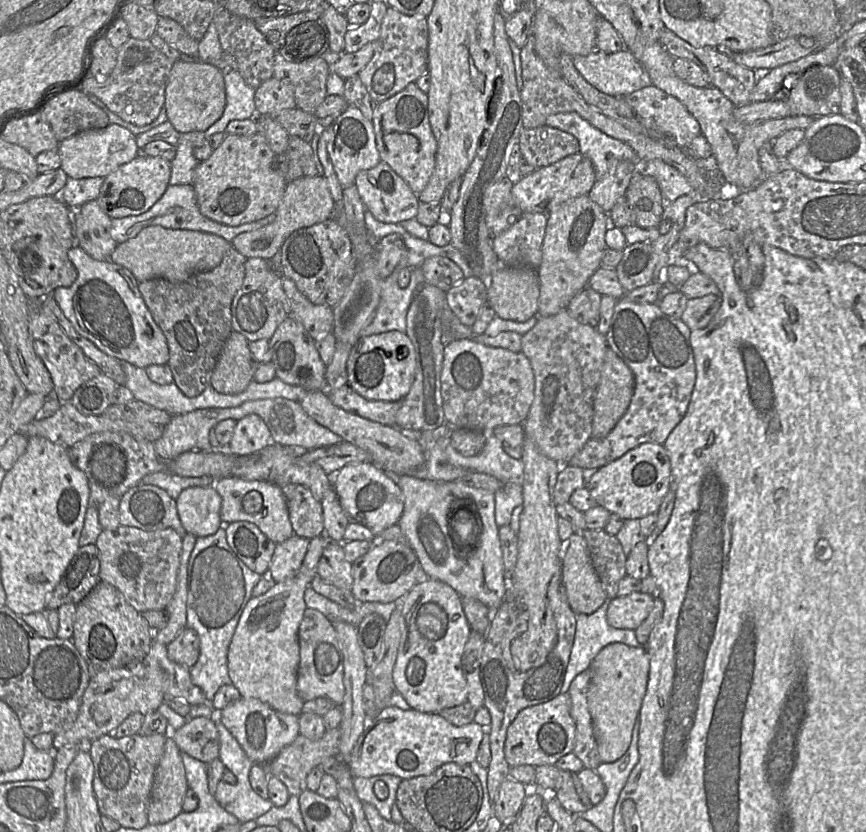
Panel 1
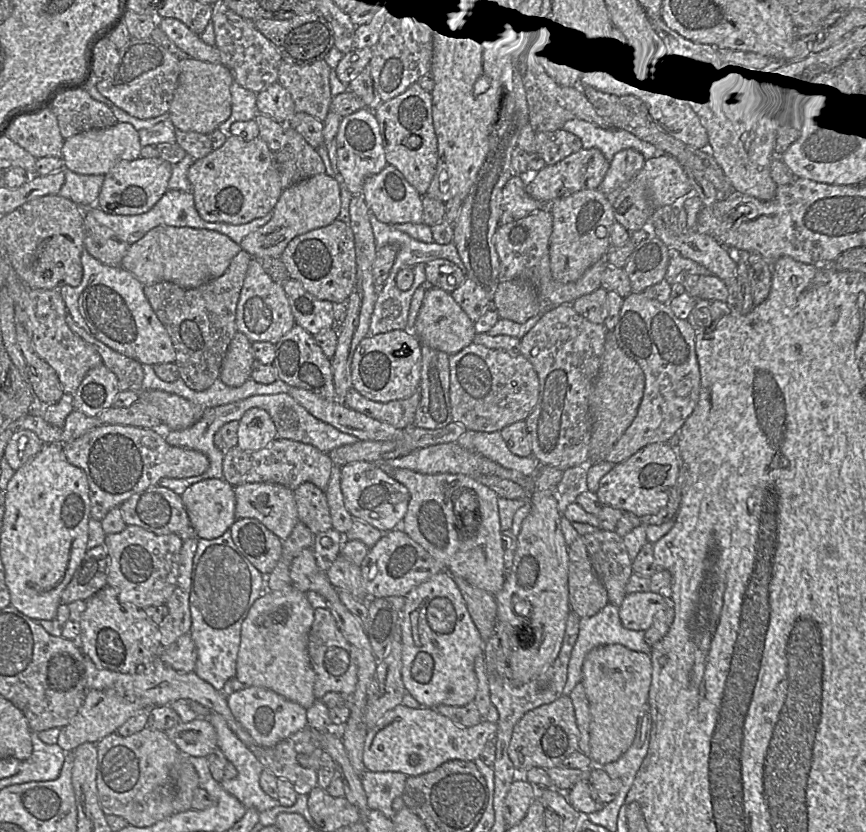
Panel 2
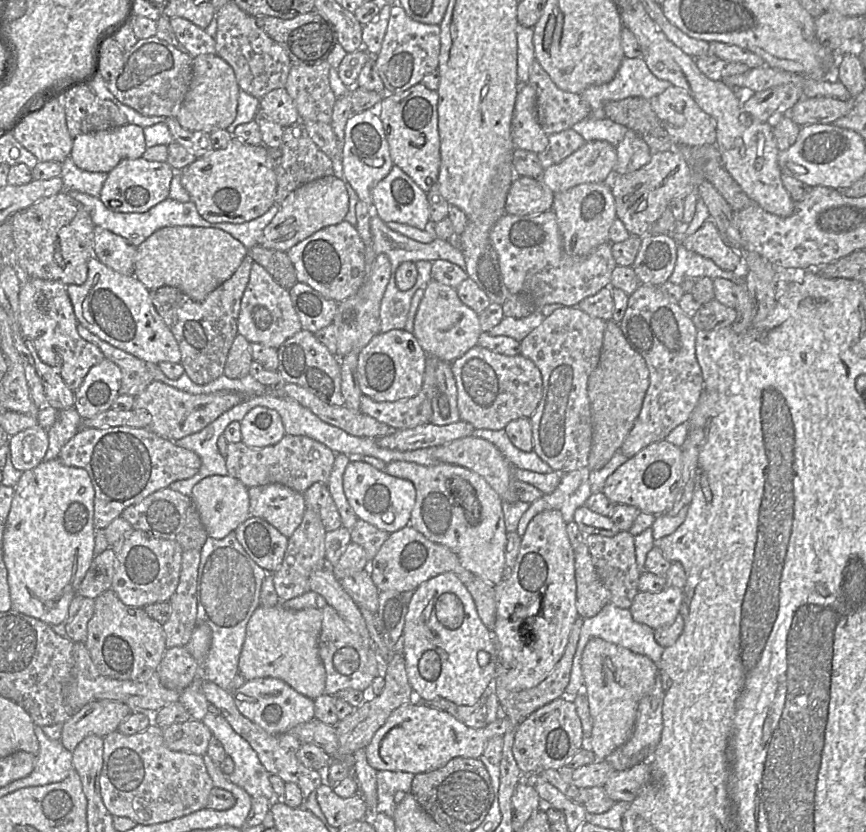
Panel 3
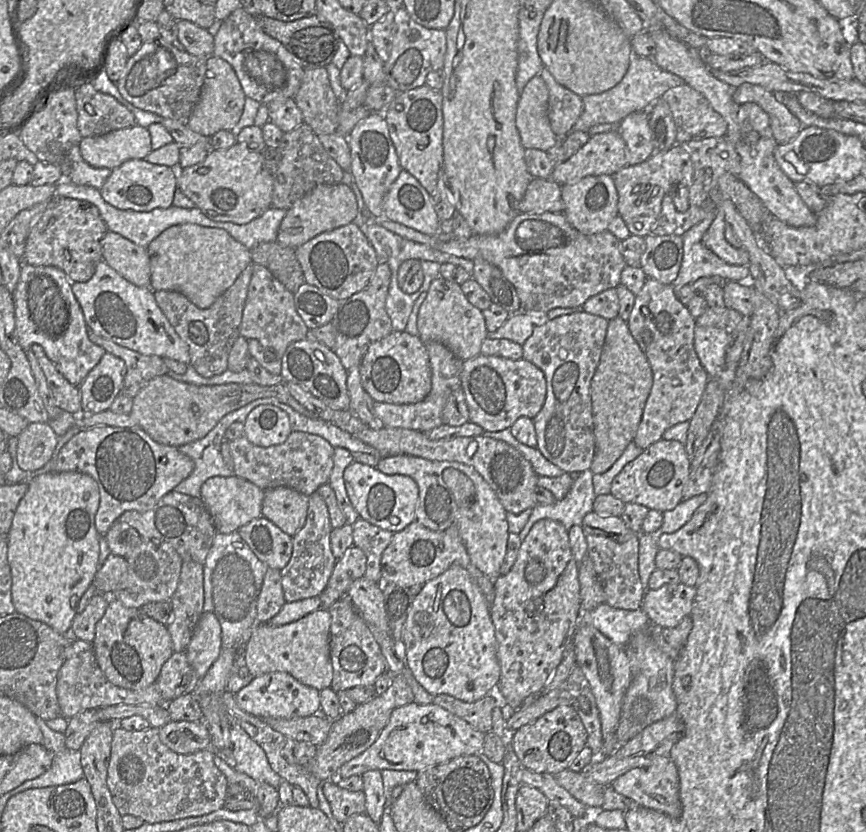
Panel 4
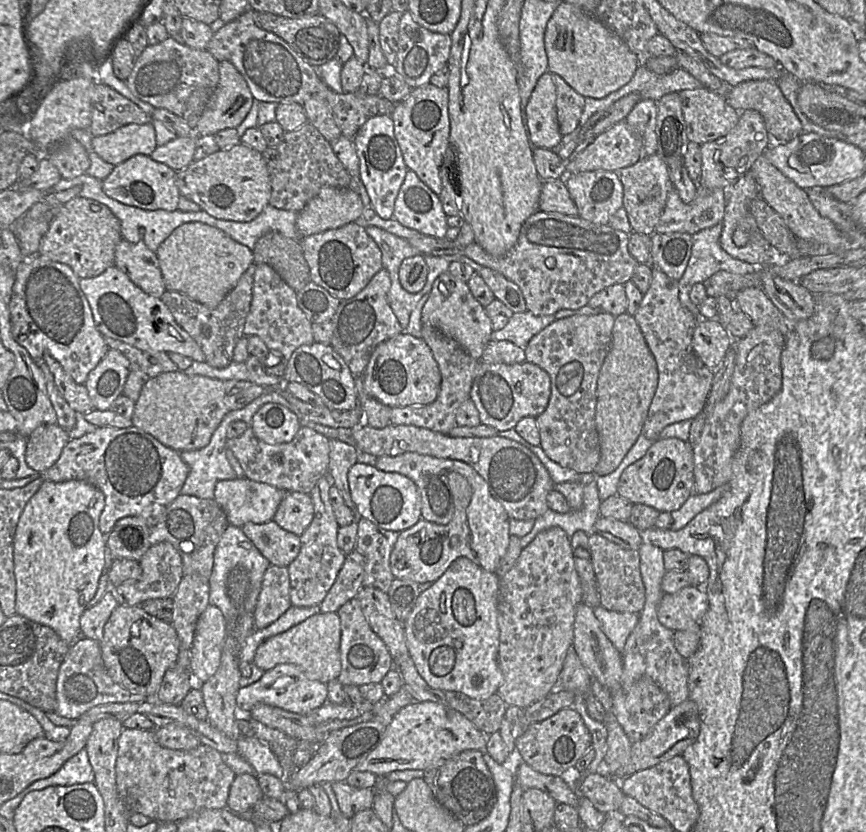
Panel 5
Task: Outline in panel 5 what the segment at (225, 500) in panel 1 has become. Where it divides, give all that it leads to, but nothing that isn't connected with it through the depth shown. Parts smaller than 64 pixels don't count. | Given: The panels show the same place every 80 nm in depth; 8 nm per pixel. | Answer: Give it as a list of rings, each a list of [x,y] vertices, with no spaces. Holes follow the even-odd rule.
[[[287,491],[273,517],[280,527],[298,536],[308,528],[314,517],[314,505],[309,494]]]

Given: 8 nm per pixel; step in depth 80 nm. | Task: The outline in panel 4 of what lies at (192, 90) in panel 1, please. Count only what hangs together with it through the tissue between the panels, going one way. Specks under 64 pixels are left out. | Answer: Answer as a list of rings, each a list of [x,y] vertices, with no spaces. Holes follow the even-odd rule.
[[[210,56],[206,62],[199,101],[186,124],[191,130],[205,137],[212,137],[219,131],[231,131],[242,116],[246,98],[233,67],[222,58]]]

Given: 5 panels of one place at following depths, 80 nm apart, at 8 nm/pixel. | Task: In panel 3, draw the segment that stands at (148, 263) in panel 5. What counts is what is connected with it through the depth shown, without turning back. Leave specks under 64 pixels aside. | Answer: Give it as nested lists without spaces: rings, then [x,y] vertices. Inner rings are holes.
[[[95,226],[94,256],[109,268],[124,275],[134,275],[136,253],[137,247],[124,237]]]

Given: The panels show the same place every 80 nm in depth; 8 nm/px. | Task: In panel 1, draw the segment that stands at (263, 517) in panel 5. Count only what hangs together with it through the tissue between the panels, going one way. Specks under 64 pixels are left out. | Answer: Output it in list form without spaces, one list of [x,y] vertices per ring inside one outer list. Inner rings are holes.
[[[212,485],[184,489],[175,500],[187,533],[209,536],[224,525],[220,517],[222,497]]]

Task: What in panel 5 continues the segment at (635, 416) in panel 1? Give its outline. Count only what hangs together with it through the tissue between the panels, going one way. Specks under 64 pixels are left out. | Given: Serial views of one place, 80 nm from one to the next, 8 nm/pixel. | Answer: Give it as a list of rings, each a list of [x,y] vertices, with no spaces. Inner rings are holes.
[[[652,268],[651,284],[633,317],[658,371],[657,388],[640,433],[656,441],[660,440],[660,432],[666,426],[692,420],[702,411],[712,387],[714,372],[703,364],[693,350],[692,335],[697,320],[680,302],[678,281]]]

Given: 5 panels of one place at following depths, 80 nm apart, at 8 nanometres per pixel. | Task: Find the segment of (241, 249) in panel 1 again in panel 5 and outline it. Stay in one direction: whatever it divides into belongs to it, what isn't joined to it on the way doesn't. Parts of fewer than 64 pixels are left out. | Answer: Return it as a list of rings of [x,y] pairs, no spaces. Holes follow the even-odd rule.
[[[325,187],[298,213],[296,227],[301,238],[336,229],[354,222],[363,212],[363,204],[357,193],[348,188]]]

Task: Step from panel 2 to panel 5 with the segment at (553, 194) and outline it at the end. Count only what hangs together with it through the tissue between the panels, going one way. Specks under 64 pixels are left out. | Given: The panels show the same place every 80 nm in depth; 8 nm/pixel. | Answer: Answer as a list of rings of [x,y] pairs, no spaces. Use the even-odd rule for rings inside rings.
[[[620,121],[593,141],[573,160],[567,160],[566,176],[586,171],[616,171],[631,166],[643,158],[640,137]]]

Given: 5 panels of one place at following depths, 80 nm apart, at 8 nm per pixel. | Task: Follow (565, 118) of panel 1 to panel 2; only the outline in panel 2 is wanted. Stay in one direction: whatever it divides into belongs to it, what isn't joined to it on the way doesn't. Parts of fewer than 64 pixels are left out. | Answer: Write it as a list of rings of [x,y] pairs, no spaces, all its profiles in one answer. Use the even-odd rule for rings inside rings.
[[[579,119],[567,121],[562,129],[576,135],[582,142],[582,148],[597,148],[600,150],[609,162],[612,161],[617,152],[630,148],[640,152],[645,160],[654,157],[656,152],[660,152],[652,144],[639,139],[623,129],[604,129]]]

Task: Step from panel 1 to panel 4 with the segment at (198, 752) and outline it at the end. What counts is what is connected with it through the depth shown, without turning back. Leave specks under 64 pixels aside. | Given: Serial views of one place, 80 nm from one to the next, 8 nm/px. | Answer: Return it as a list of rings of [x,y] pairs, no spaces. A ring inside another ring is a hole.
[[[171,721],[159,729],[161,742],[179,754],[191,754],[210,747],[210,734],[203,721]]]

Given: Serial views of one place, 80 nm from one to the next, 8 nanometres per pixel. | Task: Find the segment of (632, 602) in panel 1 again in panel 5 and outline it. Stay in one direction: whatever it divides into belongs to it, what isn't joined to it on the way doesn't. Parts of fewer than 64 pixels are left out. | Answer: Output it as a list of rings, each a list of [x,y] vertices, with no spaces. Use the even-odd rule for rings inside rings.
[[[686,586],[673,594],[664,593],[657,607],[657,618],[667,629],[681,631],[687,629],[691,624],[699,624],[707,609],[708,596],[703,586]]]

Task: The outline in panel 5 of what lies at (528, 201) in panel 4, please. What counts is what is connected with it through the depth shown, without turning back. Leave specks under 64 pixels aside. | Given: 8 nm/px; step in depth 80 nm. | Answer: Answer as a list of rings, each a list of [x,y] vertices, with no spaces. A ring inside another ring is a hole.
[[[564,179],[543,180],[539,197],[539,210],[578,216],[578,209],[565,185]]]

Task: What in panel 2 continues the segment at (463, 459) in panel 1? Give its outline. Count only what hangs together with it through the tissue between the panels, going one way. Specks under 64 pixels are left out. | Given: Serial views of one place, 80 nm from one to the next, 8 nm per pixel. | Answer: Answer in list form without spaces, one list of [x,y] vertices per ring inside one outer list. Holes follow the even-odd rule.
[[[467,431],[457,442],[467,450],[478,452],[499,465],[526,476],[533,476],[541,465],[533,455],[519,457],[513,454],[500,431]]]

